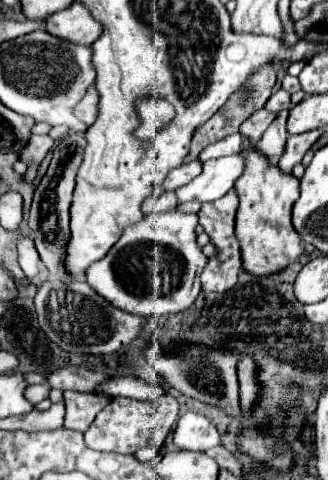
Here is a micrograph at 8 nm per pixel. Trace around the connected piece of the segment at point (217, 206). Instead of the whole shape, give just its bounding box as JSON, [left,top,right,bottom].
[199,189,241,291]

